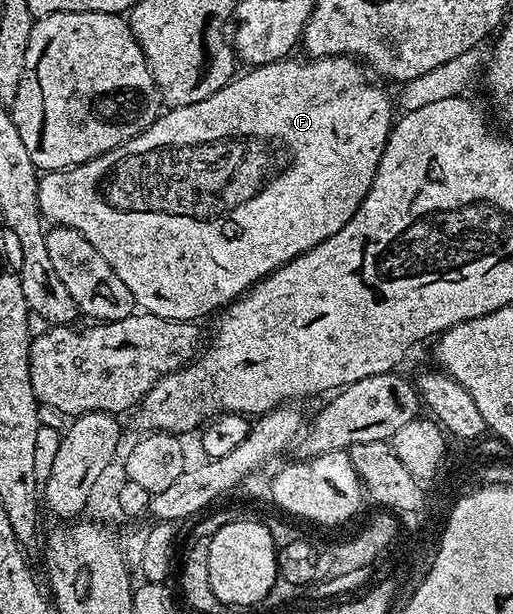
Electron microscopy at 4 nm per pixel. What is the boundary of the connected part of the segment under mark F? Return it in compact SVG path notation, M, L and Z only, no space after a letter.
M324 55L306 61L310 63L301 63L294 58L287 57L278 63L266 63L263 67L247 70L247 75L239 74L212 93L212 97L204 97L204 101L163 110L158 120L144 129L144 133L132 137L132 141L124 141L124 145L100 157L92 157L92 161L84 161L84 165L45 172L38 180L38 200L43 220L60 227L71 227L83 235L92 249L96 249L96 253L112 265L116 277L128 285L131 300L142 306L139 308L160 309L161 314L167 317L181 317L187 321L198 321L201 315L213 316L221 312L223 307L242 298L254 284L271 275L277 267L282 267L300 253L332 237L332 233L340 233L340 229L344 229L376 177L384 145L396 122L396 107L394 111L389 93L381 87L381 82L372 78L371 72L359 60L349 55Z

